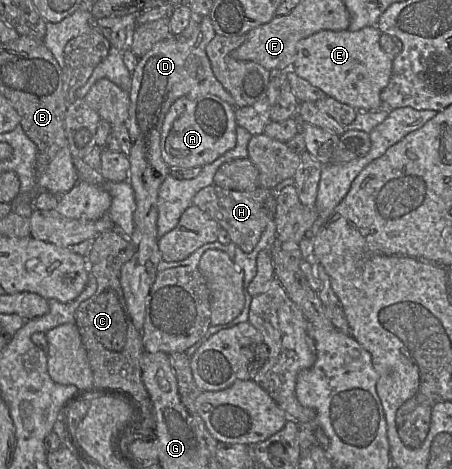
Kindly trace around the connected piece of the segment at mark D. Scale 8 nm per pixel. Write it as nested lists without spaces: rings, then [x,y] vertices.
[[[207,16],[187,40],[170,36],[156,43],[139,58],[132,73],[124,64],[123,50],[115,49],[110,44],[110,51],[106,58],[95,67],[86,84],[76,91],[77,98],[85,98],[95,82],[106,78],[122,90],[129,92],[130,107],[126,124],[131,141],[131,152],[128,156],[130,162],[128,181],[133,188],[136,201],[135,227],[129,240],[134,247],[134,254],[122,266],[120,284],[132,323],[140,332],[144,326],[147,297],[158,275],[158,264],[162,260],[158,247],[157,201],[159,188],[170,173],[170,167],[163,160],[160,148],[165,116],[172,104],[182,97],[195,99],[204,95],[212,95],[234,106],[233,97],[215,77],[206,54],[206,46],[215,36],[213,24]]]

